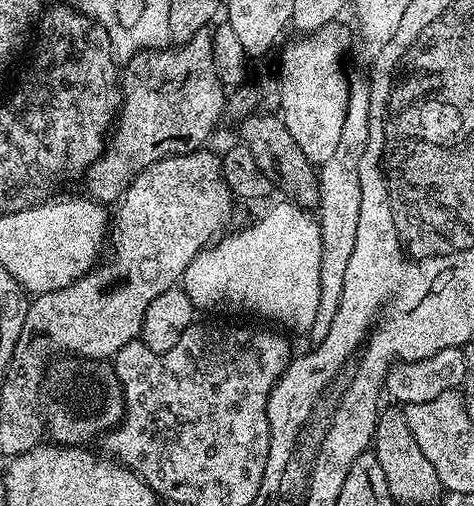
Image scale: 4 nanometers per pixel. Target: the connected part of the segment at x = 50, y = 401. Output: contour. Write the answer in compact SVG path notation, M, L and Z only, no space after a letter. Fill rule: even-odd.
M67 357L44 378L44 426L55 443L82 446L98 433L109 432L122 421L126 398L113 365L92 358Z

